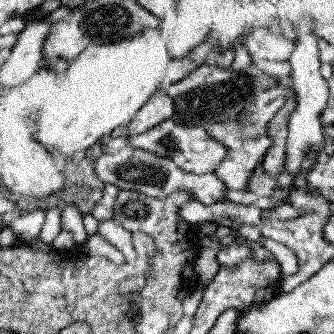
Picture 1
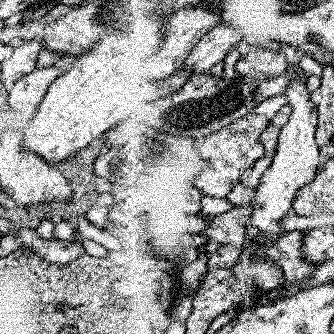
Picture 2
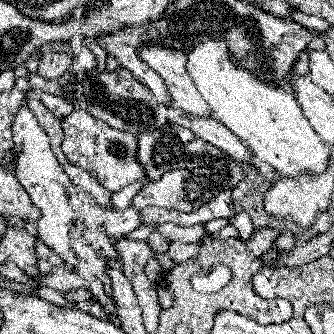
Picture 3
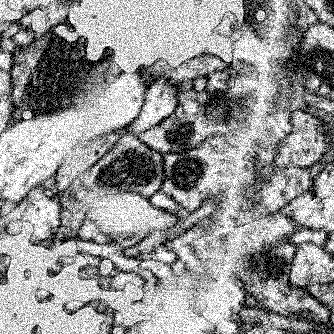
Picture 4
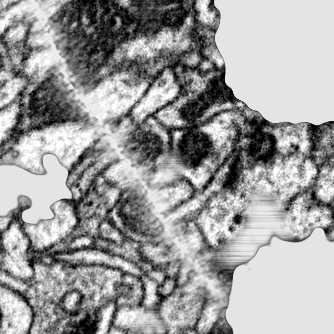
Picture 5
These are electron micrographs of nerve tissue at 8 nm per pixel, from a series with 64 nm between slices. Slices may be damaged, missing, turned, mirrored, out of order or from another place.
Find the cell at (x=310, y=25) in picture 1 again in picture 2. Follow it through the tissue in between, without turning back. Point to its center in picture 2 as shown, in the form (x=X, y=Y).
(x=296, y=161)

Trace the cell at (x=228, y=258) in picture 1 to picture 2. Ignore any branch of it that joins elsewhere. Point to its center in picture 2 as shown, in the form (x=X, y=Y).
(x=227, y=256)

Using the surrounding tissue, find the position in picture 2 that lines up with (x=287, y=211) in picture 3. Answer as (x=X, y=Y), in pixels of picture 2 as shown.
(x=52, y=208)

